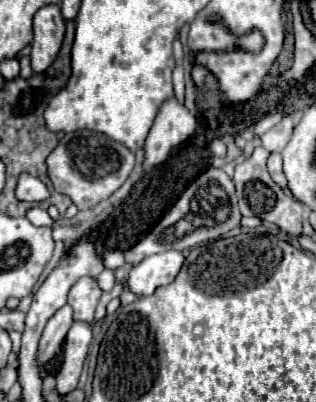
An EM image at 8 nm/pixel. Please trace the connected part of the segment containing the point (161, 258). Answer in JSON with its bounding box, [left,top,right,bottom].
[126,249,184,295]

